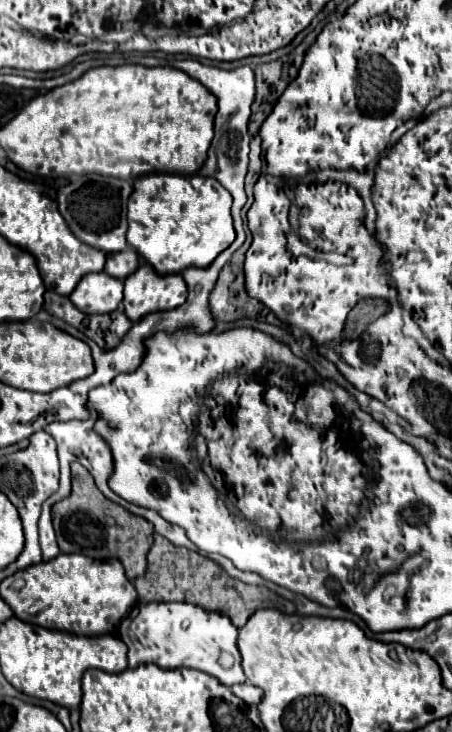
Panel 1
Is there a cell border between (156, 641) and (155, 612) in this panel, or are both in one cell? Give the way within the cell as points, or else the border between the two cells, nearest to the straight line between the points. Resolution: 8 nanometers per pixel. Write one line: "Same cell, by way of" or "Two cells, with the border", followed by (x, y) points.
Same cell, by way of (154, 627)

